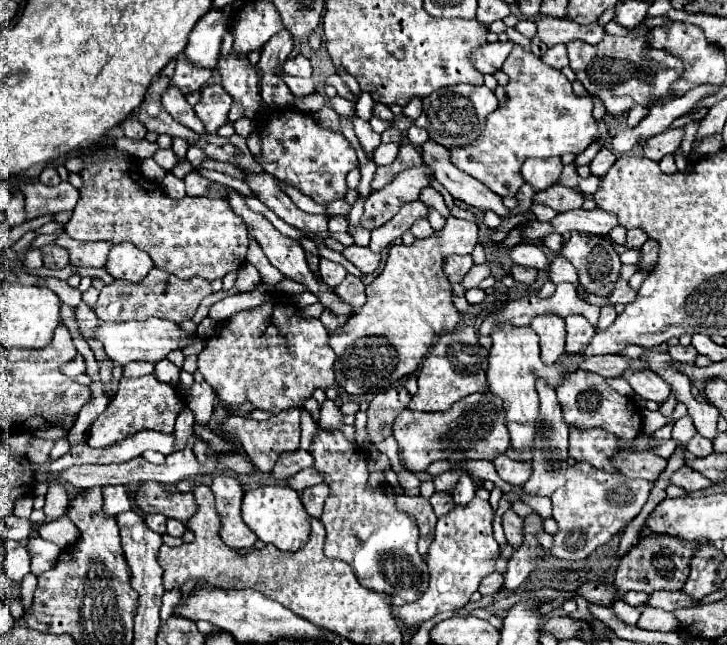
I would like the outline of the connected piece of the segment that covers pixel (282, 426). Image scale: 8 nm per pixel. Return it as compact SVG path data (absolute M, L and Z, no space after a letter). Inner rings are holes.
M293 407L293 409L285 409L277 415L273 415L267 421L255 421L255 419L243 419L243 417L225 417L223 429L229 433L229 437L233 437L233 441L245 451L245 455L253 461L253 465L259 471L271 473L271 469L281 453L299 449L299 435L301 435L299 419L301 419L301 409Z

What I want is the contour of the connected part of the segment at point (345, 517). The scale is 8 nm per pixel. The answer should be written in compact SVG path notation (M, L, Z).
M319 427L309 453L315 459L313 467L323 475L323 483L329 485L329 497L321 515L327 531L325 555L347 561L363 587L417 601L429 585L427 563L417 551L419 529L413 517L397 509L393 487L385 483L369 487L369 451L347 441L339 429Z

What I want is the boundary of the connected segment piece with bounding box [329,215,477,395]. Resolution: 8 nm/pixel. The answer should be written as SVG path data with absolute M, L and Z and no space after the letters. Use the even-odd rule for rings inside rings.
M449 215L441 233L417 239L411 247L393 245L389 249L385 269L367 285L367 303L329 337L329 345L337 355L335 377L339 387L349 395L377 393L415 373L435 335L453 331L461 321L451 303L453 293L443 263L449 255L471 255L475 245L477 223ZM385 319L391 319L391 335L387 335Z

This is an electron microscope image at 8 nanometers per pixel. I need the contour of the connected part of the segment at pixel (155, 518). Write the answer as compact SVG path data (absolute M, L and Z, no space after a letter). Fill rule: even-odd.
M145 515L145 523L147 523L147 527L153 529L155 533L159 533L159 535L165 533L165 523L167 523L167 519L165 519L163 515Z

